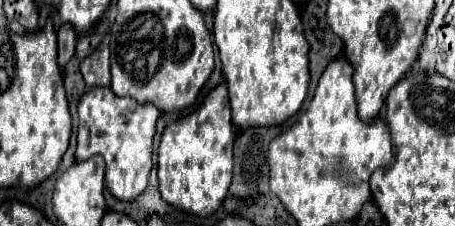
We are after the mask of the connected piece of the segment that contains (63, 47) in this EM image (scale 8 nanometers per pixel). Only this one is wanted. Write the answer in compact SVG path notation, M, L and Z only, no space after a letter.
M60 26L58 30L58 64L60 68L66 66L66 62L74 56L74 46L76 46L76 32L72 32L70 26Z

